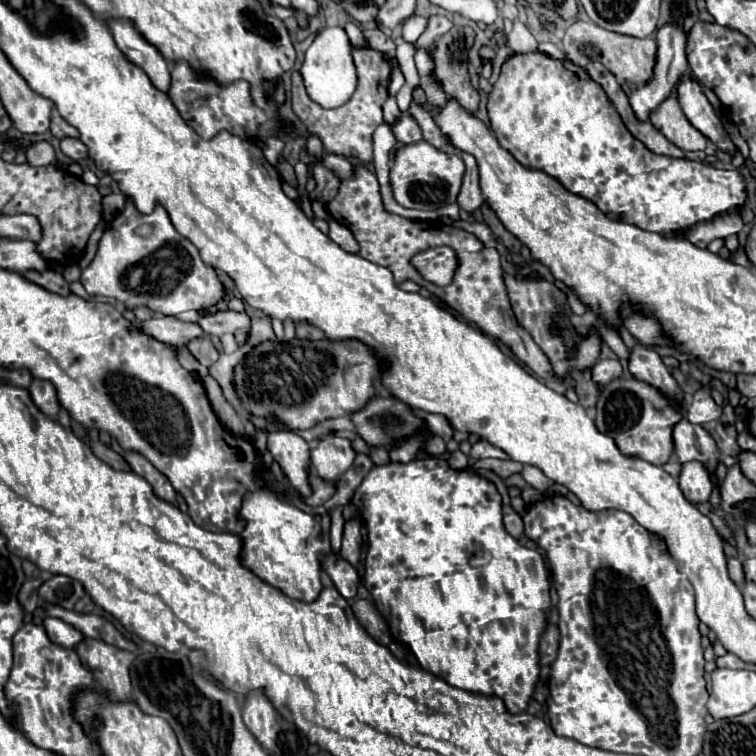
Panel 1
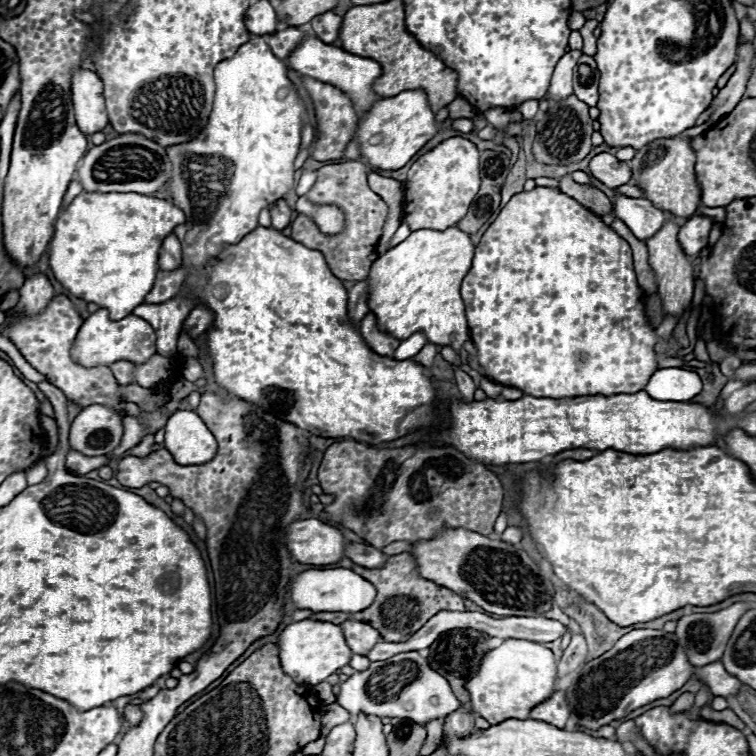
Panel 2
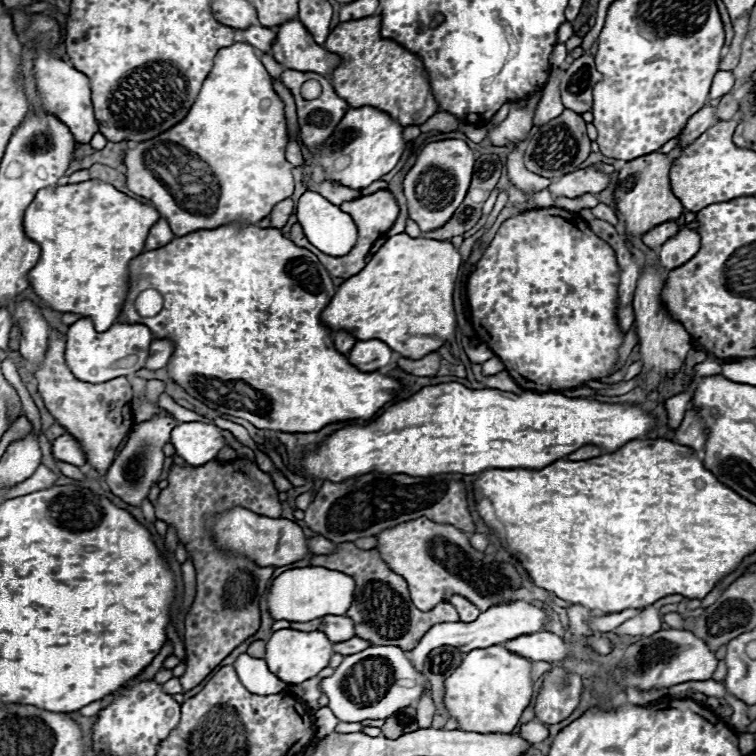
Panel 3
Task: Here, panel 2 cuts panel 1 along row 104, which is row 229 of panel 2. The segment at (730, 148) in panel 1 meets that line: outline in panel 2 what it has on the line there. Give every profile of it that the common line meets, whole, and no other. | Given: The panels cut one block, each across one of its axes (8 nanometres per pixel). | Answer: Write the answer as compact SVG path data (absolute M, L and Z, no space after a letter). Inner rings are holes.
M694 214L684 222L678 234L678 242L682 244L688 256L698 256L698 252L708 244L708 234L712 230L712 224L714 218L700 216L700 214Z

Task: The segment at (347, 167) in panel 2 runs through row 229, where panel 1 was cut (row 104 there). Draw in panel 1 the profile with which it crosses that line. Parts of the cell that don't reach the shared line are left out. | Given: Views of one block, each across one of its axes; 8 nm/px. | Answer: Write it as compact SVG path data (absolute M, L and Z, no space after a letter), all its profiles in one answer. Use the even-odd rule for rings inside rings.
M358 48L358 88L352 100L348 100L340 108L326 110L308 98L300 72L292 72L294 114L304 122L310 134L316 134L322 138L324 154L340 154L346 158L358 158L362 160L362 164L368 164L372 162L372 134L380 124L384 124L382 104L388 98L390 74L392 74L392 64L384 52L378 52L372 48Z

